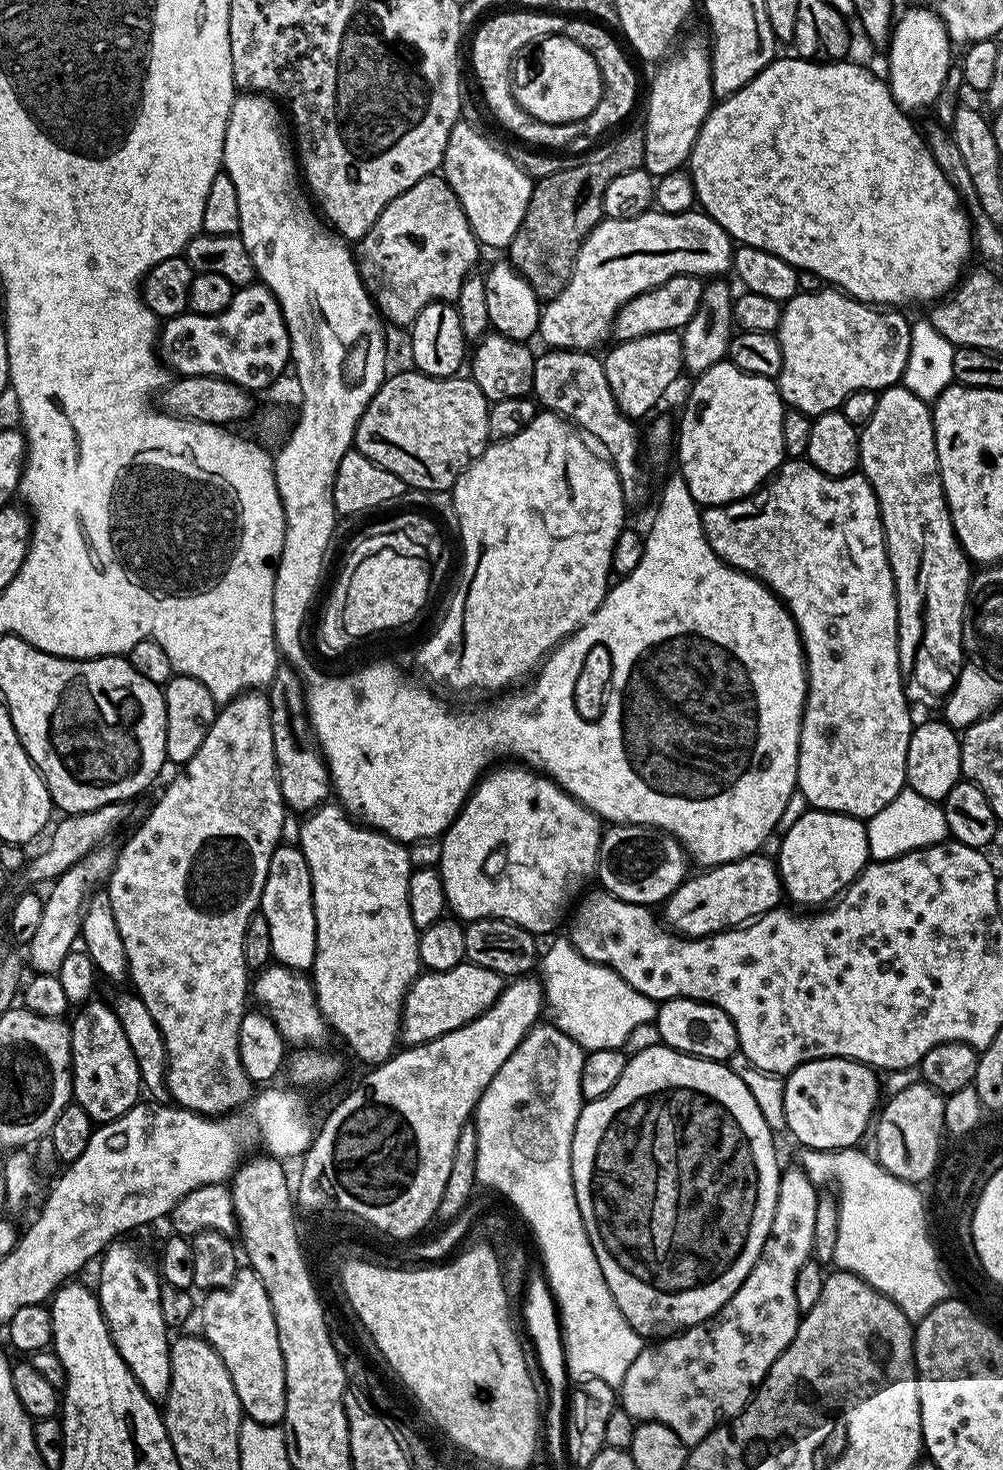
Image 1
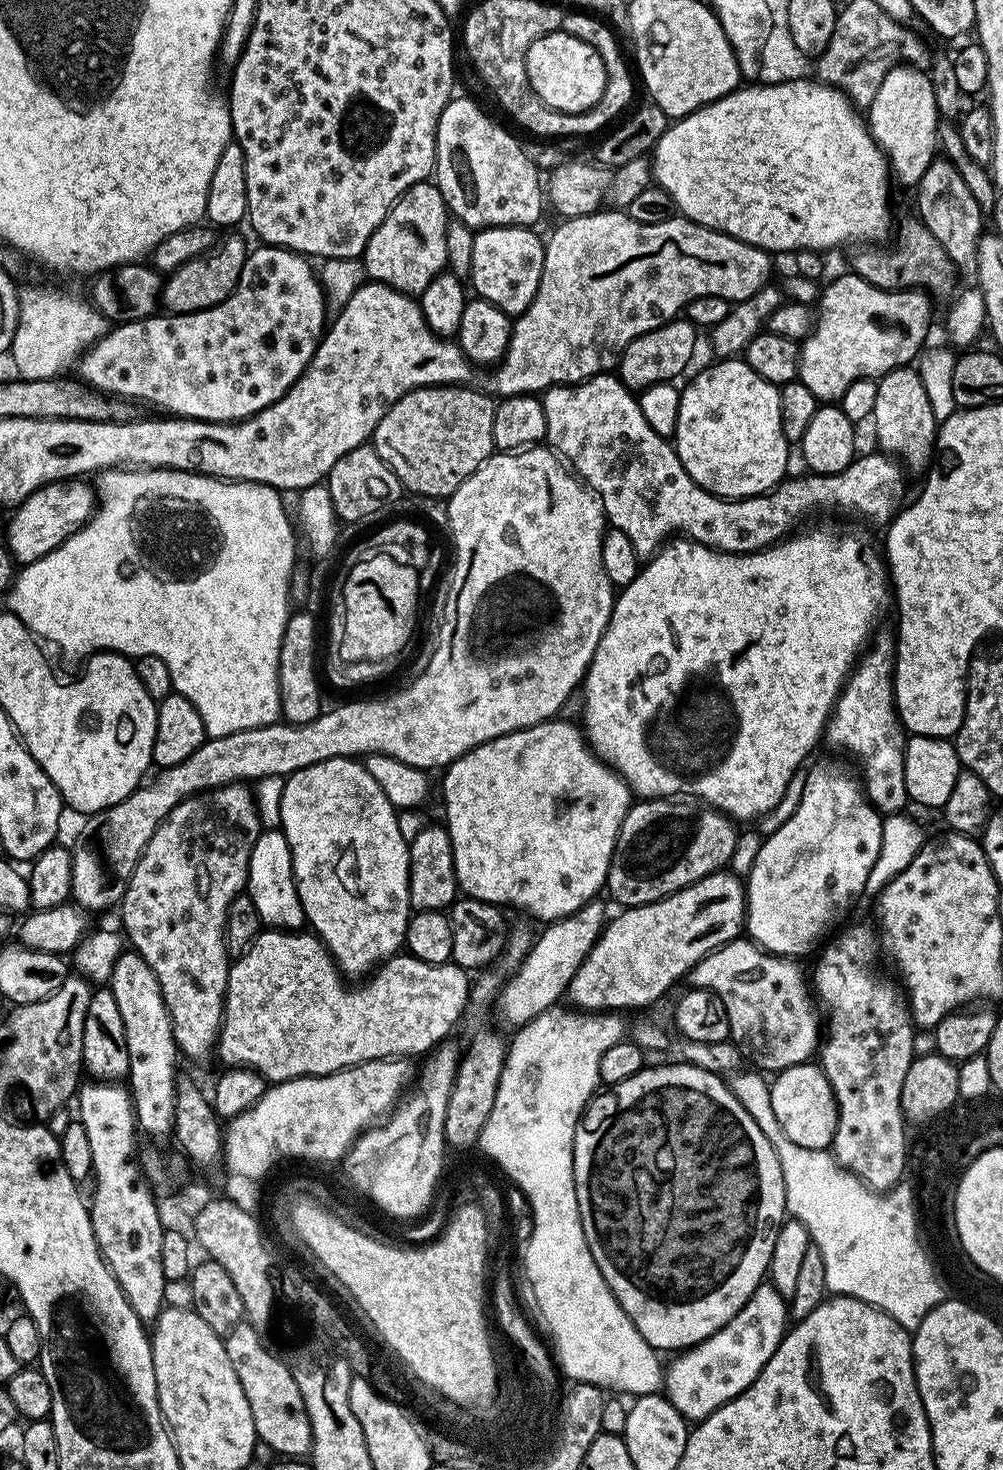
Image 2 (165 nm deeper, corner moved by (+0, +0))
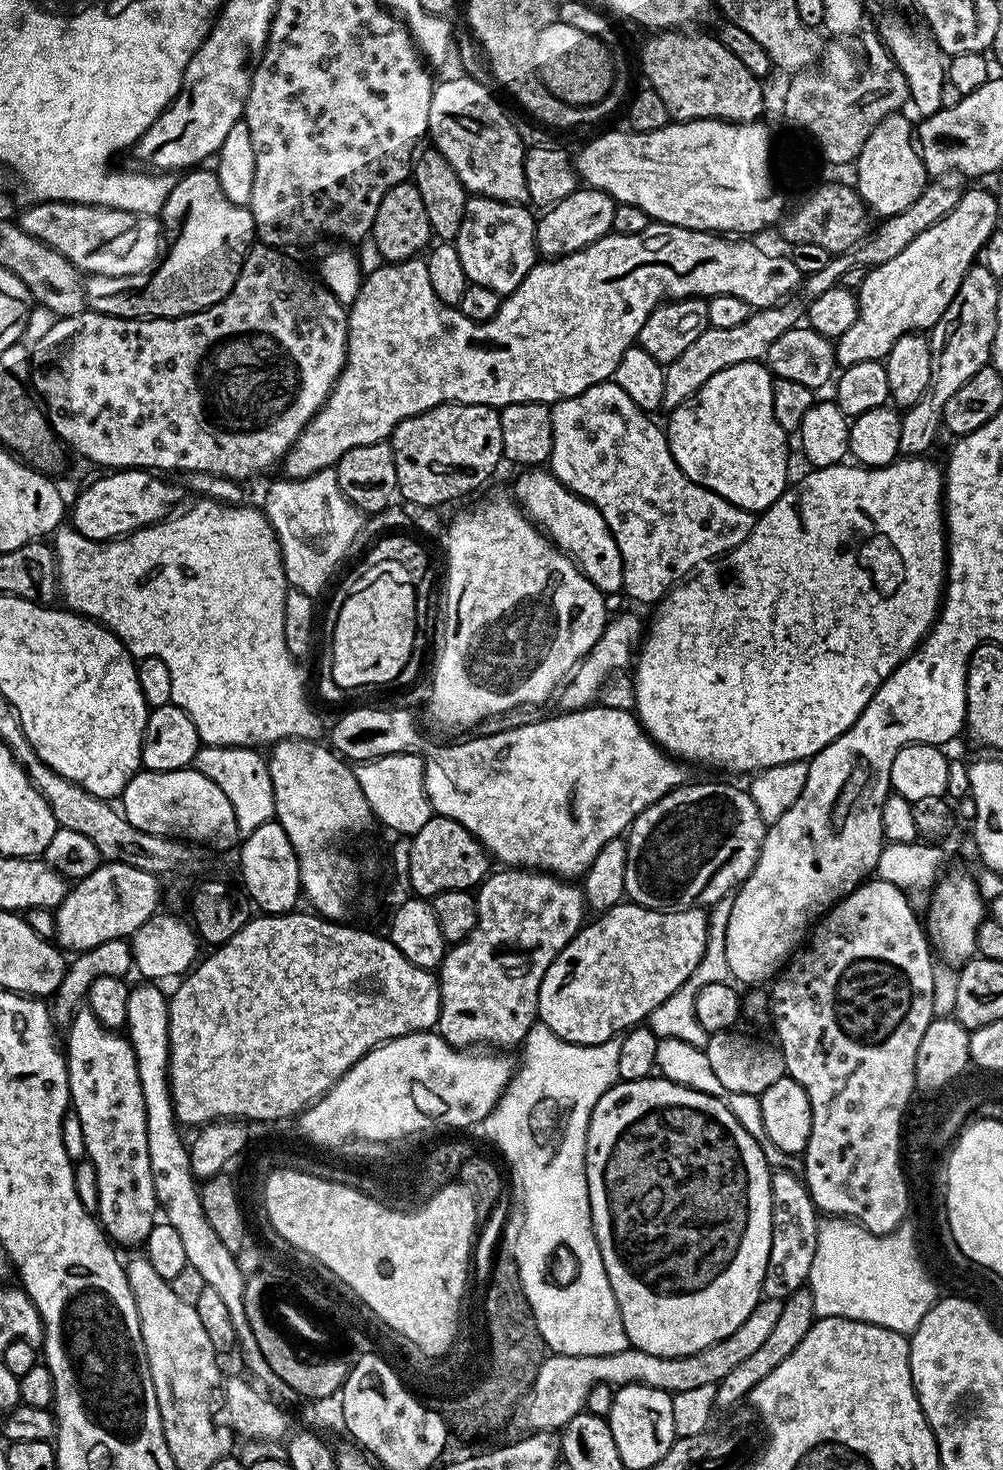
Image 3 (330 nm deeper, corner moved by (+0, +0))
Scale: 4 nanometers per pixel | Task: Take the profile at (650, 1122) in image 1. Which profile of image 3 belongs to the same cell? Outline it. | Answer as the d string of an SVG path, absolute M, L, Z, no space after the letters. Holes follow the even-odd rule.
M649 1078L646 1080L625 1080L623 1082L617 1082L612 1085L610 1090L606 1090L606 1094L602 1094L602 1098L598 1098L598 1102L592 1111L590 1126L586 1134L586 1154L584 1157L586 1158L586 1182L588 1183L588 1193L590 1194L590 1210L592 1211L592 1229L596 1235L598 1250L602 1254L602 1262L606 1266L606 1278L610 1278L610 1286L614 1290L614 1298L618 1302L618 1310L622 1314L622 1326L628 1335L629 1345L638 1350L646 1350L646 1354L689 1356L698 1350L706 1350L706 1346L710 1346L714 1342L718 1342L722 1338L734 1334L734 1330L738 1330L738 1326L742 1326L742 1322L746 1322L746 1318L750 1318L754 1306L762 1299L766 1262L770 1258L770 1238L772 1237L770 1182L772 1181L773 1169L770 1167L768 1157L764 1155L764 1147L754 1138L750 1138L750 1134L746 1134L746 1126L742 1126L742 1122L738 1122L738 1118L734 1118L734 1114L731 1110L718 1098L714 1098L710 1094L702 1094L693 1088L676 1084L672 1080Z

